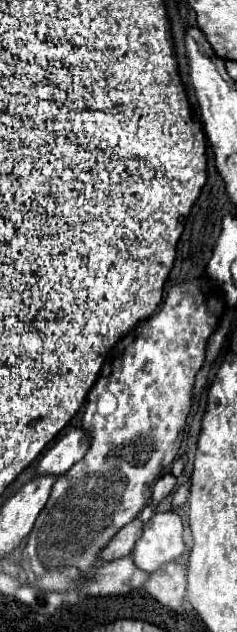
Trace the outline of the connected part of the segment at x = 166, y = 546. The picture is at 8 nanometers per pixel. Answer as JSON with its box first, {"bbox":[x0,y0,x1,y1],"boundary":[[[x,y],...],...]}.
{"bbox":[133,512,185,572],"boundary":[[[157,512],[143,528],[133,548],[135,564],[145,572],[155,572],[163,564],[177,560],[185,550],[183,522],[175,512]]]}

